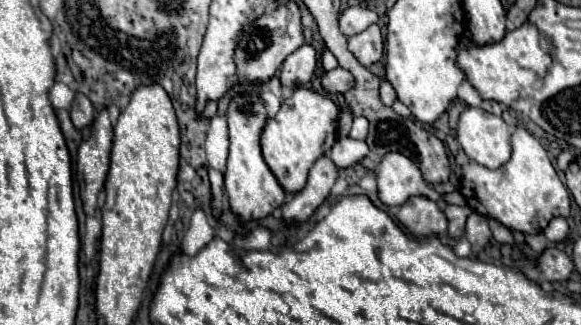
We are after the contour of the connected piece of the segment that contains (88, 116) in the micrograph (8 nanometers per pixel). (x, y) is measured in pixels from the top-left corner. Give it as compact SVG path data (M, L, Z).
M76 92L74 104L70 108L70 118L72 118L72 122L74 122L74 126L78 130L88 128L92 124L92 120L94 120L94 106L92 106L92 102L80 92Z

